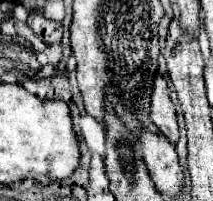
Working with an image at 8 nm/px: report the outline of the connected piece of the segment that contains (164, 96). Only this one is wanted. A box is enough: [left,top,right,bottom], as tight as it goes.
[151,75,179,145]

